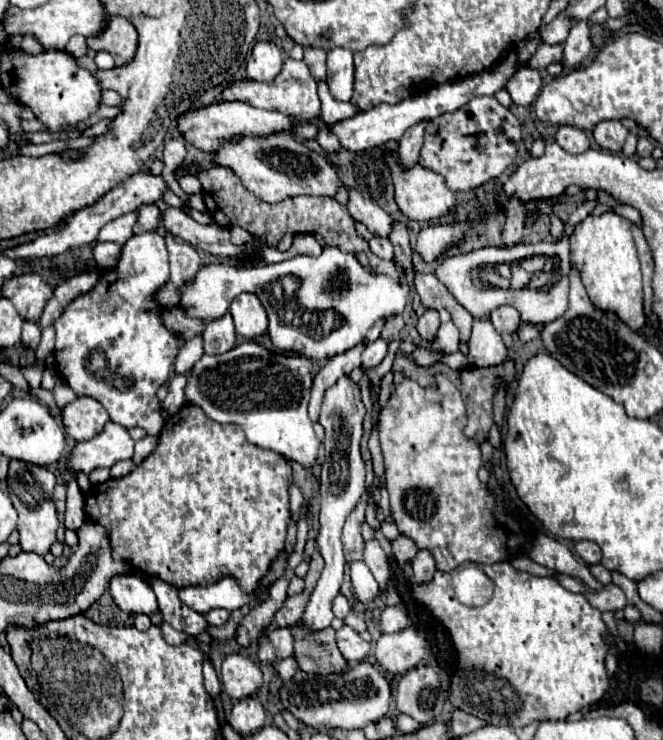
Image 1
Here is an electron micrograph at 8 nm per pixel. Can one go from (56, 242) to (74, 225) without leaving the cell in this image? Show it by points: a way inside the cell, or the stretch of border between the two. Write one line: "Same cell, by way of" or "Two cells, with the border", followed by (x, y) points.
Same cell, by way of (65, 235)

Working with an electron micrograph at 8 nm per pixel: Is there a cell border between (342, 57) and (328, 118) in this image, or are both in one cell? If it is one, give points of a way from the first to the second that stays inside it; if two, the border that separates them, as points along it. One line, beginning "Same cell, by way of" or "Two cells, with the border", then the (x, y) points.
Two cells, with the border (326, 80), (327, 84), (329, 85), (329, 90), (331, 91), (331, 94), (337, 100), (349, 102)

